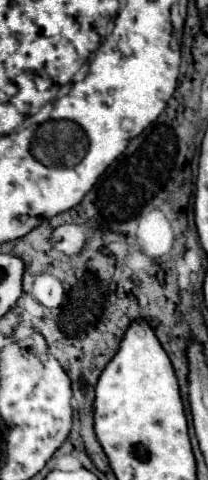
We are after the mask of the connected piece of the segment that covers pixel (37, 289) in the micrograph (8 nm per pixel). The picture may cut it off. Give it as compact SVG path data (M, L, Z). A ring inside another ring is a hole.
M37 275L31 293L41 305L51 307L51 309L60 307L63 299L65 299L63 283L57 277L53 277L53 275ZM45 296L48 299L47 302L45 302Z

